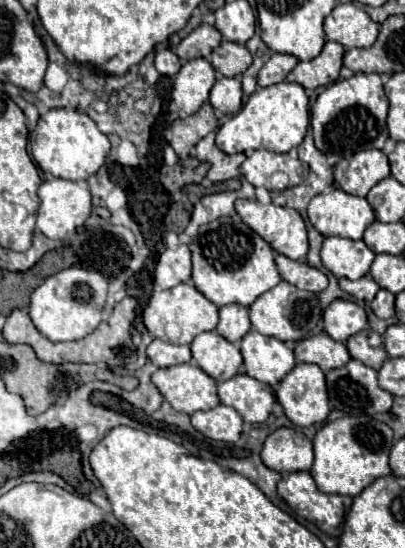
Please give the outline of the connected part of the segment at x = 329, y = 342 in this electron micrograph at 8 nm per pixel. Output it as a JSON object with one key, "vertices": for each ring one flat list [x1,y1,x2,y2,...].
{"vertices":[[318,333,314,337,302,339,294,347,294,355,302,363,314,363,322,371,338,369,350,361,350,353,344,343,334,341,326,333]]}

